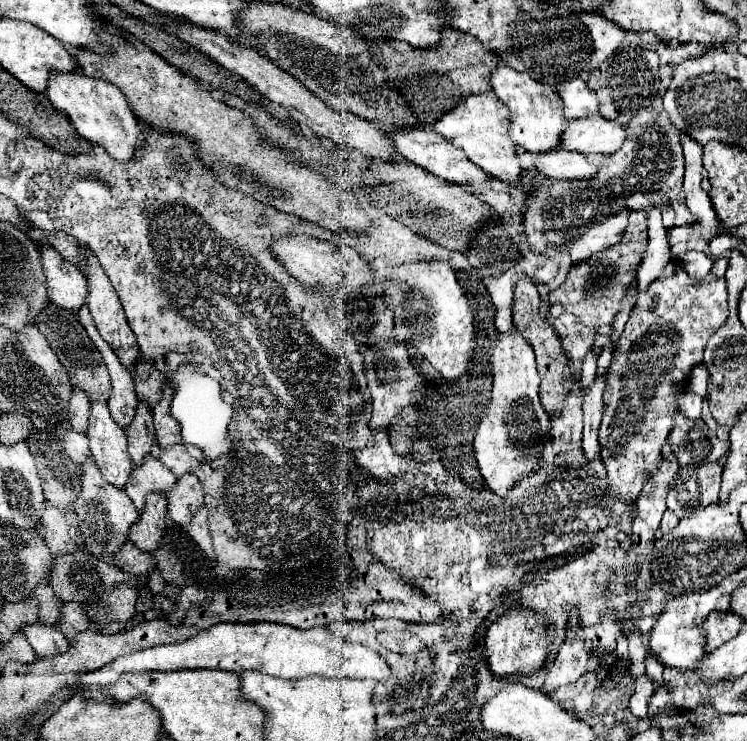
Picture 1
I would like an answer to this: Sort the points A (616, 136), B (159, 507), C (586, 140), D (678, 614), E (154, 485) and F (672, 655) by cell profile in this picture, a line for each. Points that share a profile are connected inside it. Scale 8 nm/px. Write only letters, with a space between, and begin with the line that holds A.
A C
B
D F
E

